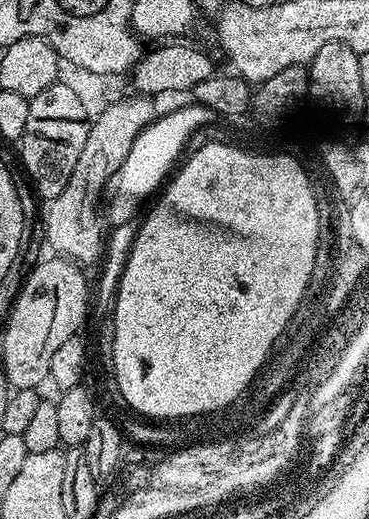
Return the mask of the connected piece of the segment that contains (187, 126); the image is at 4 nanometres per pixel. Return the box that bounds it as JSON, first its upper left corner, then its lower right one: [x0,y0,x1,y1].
[106,102,217,226]

